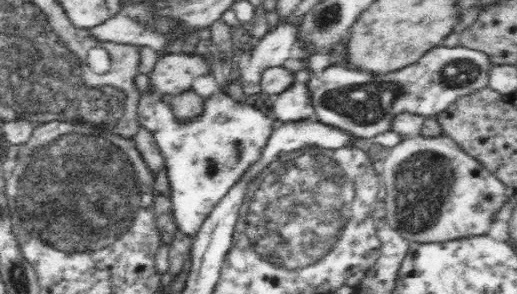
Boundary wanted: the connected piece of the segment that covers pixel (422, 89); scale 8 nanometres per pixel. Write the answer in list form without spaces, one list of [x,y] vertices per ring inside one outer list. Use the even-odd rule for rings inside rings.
[[[460,45],[454,48],[436,46],[413,63],[387,73],[327,67],[308,80],[315,116],[318,116],[314,119],[344,130],[356,138],[372,138],[390,130],[392,120],[398,114],[420,114],[425,118],[440,115],[458,98],[486,87],[491,66],[486,54]]]

